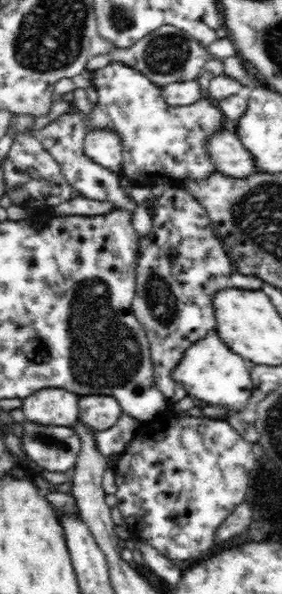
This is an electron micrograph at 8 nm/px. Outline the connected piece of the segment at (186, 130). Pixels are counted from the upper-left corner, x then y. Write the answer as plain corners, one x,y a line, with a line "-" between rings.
120,61
109,62
106,67
94,70
91,83
98,92
98,101
88,114
87,131
92,129
111,129
121,139
123,147
123,162
120,173
130,177
132,181
141,186
154,187
158,183
176,183
176,181
200,181
217,171
212,160
212,154
208,150
208,143
214,135
230,128
225,115
216,103
204,96
200,100
192,102
192,105
174,106
168,105
162,94
162,87
150,81
146,74
138,69
124,65

